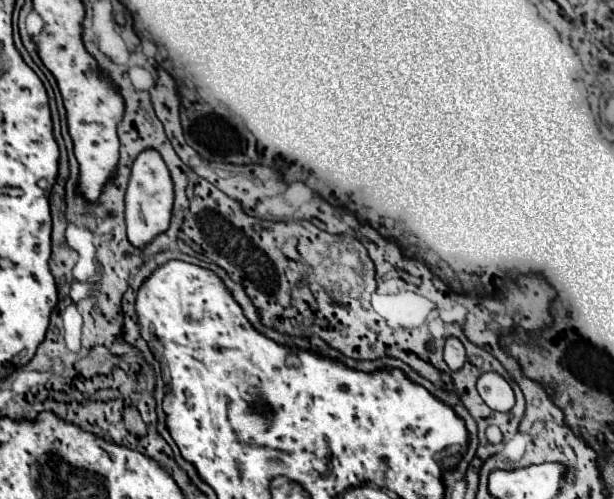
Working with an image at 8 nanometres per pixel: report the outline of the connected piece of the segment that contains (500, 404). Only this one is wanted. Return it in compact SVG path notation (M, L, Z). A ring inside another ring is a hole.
M487 372L477 380L477 390L485 404L497 412L509 412L515 404L511 386L495 372Z

